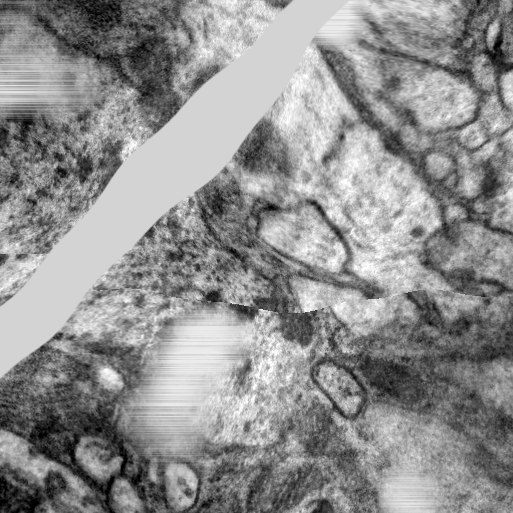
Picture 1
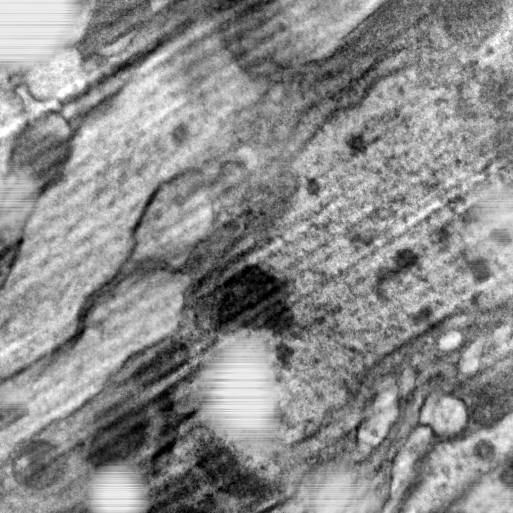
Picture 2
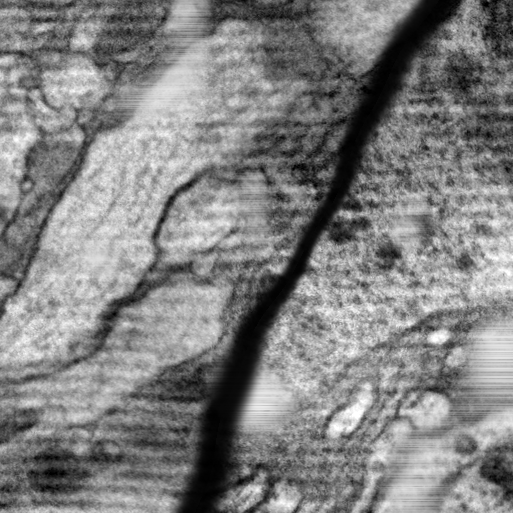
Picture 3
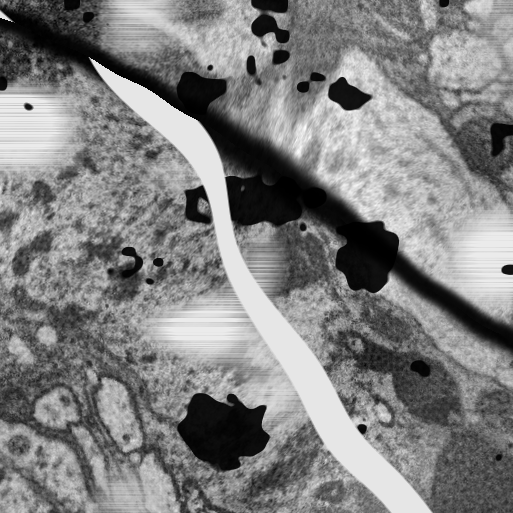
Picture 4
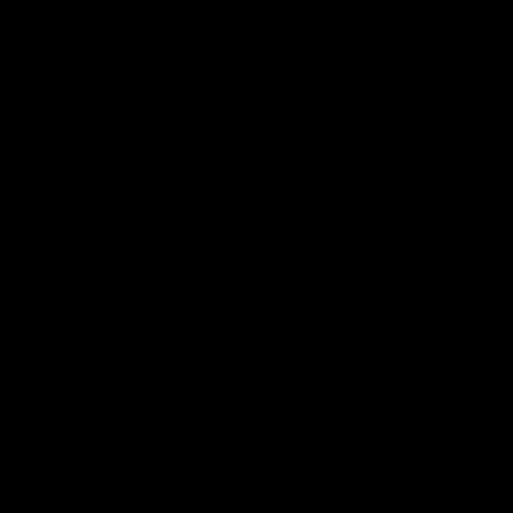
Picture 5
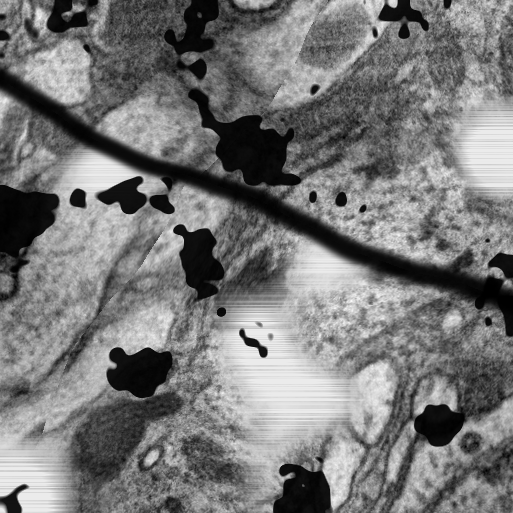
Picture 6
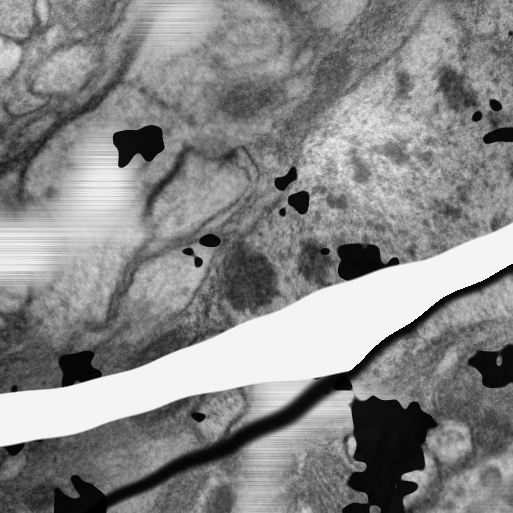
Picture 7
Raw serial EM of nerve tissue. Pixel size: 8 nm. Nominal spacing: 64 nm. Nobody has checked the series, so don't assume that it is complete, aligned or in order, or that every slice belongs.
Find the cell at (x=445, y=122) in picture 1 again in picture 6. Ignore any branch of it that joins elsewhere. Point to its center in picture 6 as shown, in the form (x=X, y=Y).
(x=58, y=73)

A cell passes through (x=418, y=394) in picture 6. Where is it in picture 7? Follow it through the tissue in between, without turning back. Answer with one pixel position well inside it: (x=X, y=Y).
(x=449, y=441)

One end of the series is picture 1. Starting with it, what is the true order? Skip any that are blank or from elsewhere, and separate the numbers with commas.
1, 7, 3, 2, 4, 6

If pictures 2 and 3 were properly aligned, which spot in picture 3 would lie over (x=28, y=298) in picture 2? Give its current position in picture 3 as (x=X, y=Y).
(x=41, y=303)

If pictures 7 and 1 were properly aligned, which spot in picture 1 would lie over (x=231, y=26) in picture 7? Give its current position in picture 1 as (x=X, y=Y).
(x=239, y=22)

